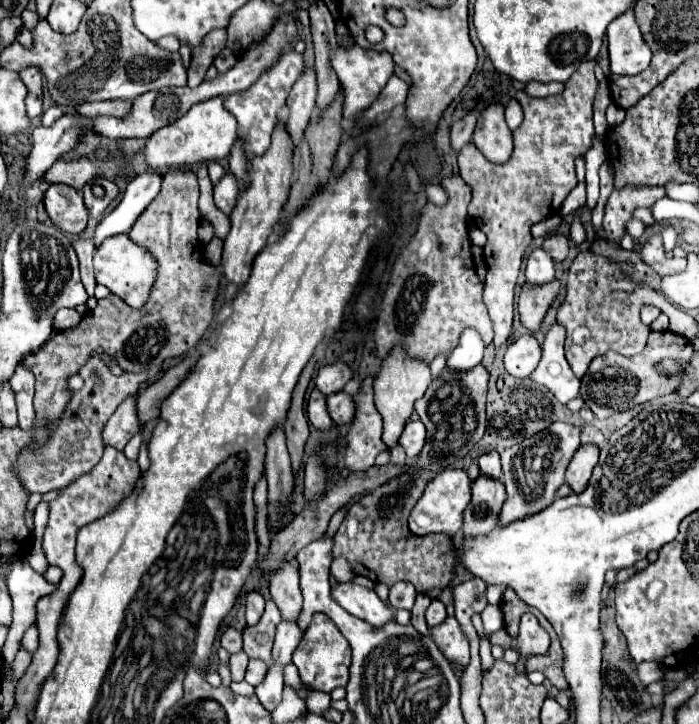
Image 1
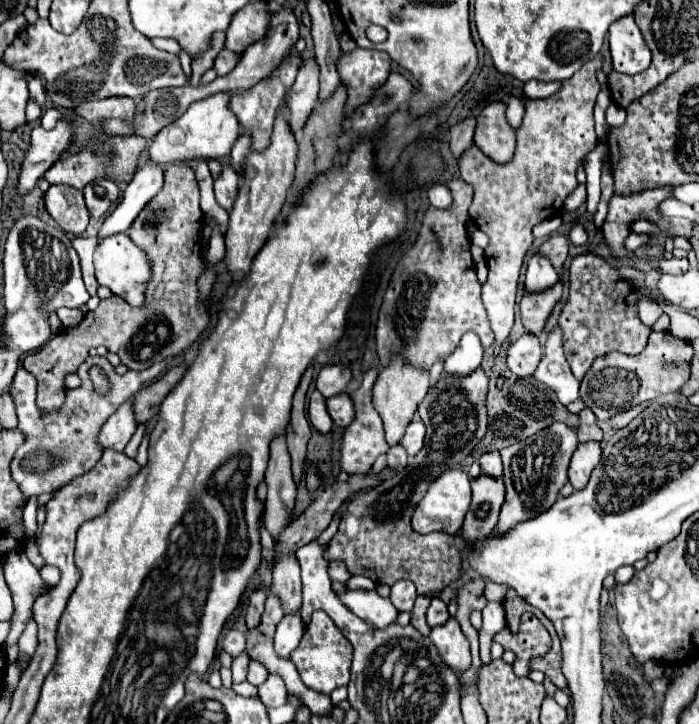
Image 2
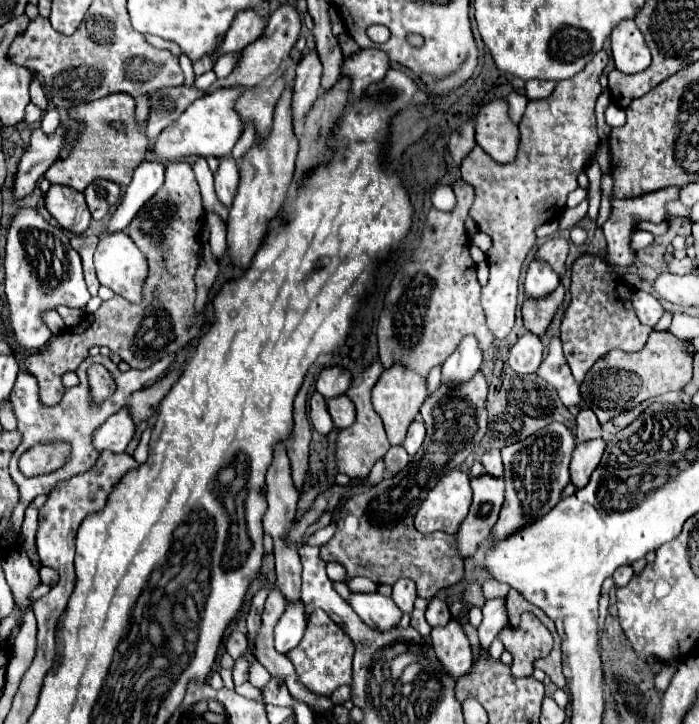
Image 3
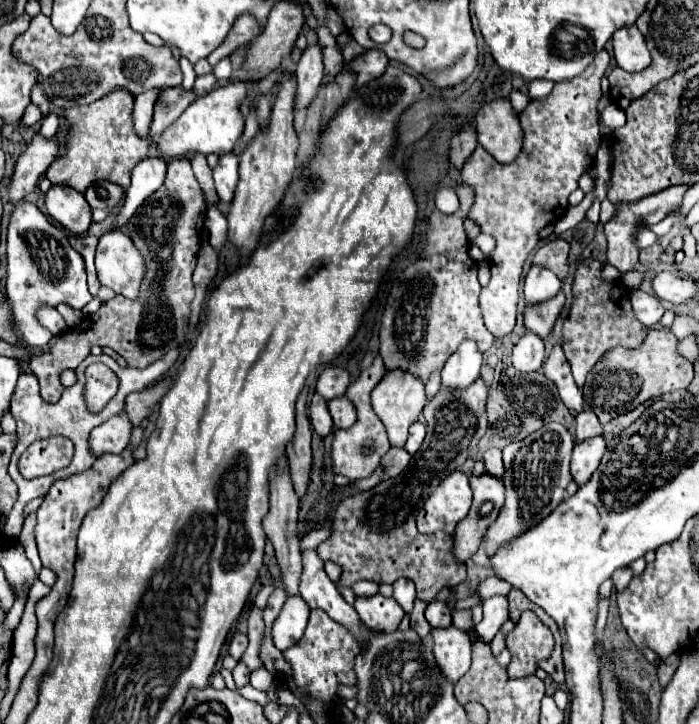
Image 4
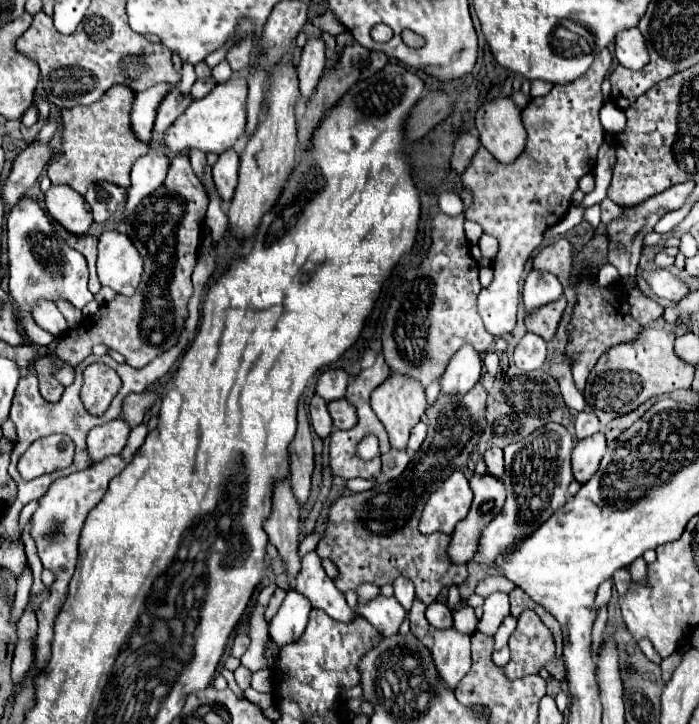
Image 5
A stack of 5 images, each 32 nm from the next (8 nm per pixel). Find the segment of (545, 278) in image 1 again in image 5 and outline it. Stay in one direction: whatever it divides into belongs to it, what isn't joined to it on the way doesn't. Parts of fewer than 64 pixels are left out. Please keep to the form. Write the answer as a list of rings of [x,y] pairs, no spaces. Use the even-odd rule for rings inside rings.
[[[532,270],[526,278],[526,282],[524,282],[524,292],[522,294],[524,294],[526,314],[530,314],[530,312],[558,300],[564,294],[564,288],[556,280],[556,276]]]

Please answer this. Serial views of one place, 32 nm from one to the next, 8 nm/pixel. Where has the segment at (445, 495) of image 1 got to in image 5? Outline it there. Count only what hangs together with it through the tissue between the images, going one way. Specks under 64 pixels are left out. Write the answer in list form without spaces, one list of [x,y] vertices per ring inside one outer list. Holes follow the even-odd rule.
[[[456,470],[444,484],[432,492],[420,518],[420,532],[452,534],[454,526],[468,516],[472,504],[472,490],[466,476]]]

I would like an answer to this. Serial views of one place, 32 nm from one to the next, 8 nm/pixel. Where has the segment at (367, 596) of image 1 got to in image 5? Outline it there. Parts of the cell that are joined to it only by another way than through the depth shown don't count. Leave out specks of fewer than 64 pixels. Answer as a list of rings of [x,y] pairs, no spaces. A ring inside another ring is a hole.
[[[378,596],[370,604],[358,604],[358,612],[370,624],[374,624],[384,636],[398,634],[398,628],[406,618],[406,612],[396,598],[384,598],[384,596]]]

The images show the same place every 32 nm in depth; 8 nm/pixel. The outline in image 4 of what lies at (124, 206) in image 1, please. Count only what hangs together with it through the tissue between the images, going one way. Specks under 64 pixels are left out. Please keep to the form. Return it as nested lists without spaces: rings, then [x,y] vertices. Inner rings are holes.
[[[146,156],[134,166],[132,184],[126,190],[124,206],[122,206],[122,210],[120,210],[120,214],[116,218],[116,228],[124,226],[128,222],[128,218],[132,218],[136,208],[148,196],[152,196],[152,192],[156,192],[164,184],[166,166],[168,166],[168,162],[164,158],[160,158],[160,156]]]

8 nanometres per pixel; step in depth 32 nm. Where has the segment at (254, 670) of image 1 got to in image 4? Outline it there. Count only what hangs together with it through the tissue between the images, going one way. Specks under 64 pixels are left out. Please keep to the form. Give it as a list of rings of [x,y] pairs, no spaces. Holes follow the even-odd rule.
[[[260,668],[258,672],[252,672],[252,674],[250,674],[250,684],[252,684],[256,690],[262,690],[262,692],[268,692],[268,690],[270,690],[272,680],[274,680],[274,676],[272,676],[266,668]]]

